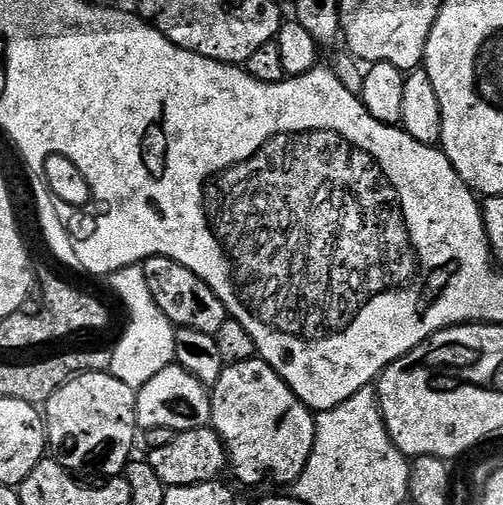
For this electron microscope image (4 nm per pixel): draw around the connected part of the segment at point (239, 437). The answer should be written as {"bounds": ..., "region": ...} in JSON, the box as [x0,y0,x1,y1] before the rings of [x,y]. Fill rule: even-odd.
{"bounds":[210,358,315,487],"region":[[[260,358],[223,366],[210,396],[210,421],[228,456],[228,467],[242,483],[258,487],[261,483],[293,485],[305,471],[313,453],[315,412],[304,406],[289,385]]]}

